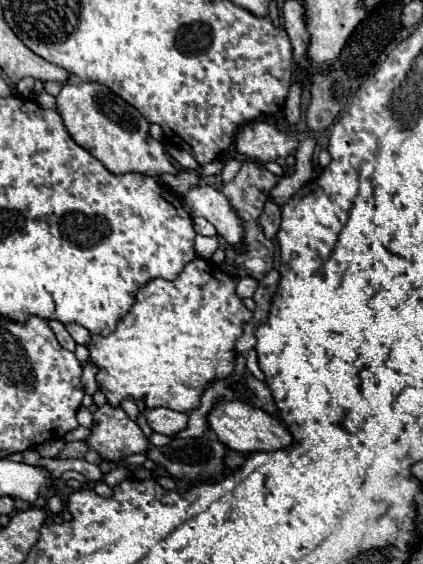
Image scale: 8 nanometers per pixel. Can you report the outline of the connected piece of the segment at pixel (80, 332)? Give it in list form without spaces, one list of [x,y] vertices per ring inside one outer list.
[[[69,323],[69,325],[67,325],[67,331],[73,335],[73,339],[75,339],[79,345],[91,345],[91,333],[89,333],[85,327],[81,327],[81,325],[77,325],[77,323]]]

